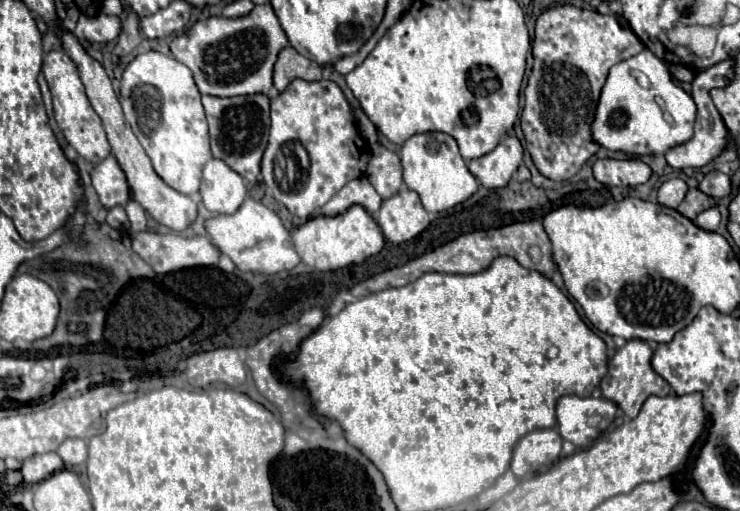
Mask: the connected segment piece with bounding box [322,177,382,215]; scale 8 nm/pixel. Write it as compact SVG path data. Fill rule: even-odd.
M360 177L346 183L322 207L322 215L338 215L338 213L344 213L352 205L362 205L370 215L374 215L380 209L380 203L382 203L382 197L376 193L376 189L368 183L366 177Z

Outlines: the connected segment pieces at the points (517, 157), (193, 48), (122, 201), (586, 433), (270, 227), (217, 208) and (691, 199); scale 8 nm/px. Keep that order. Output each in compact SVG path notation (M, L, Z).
M504 137L494 151L472 159L468 169L484 187L504 187L522 163L522 153L522 145L516 137Z
M270 3L256 5L248 15L226 19L210 17L196 21L184 35L174 37L170 49L174 57L192 69L196 85L202 95L234 97L272 91L272 67L280 49L288 45L288 39L278 23L278 17Z
M112 155L94 167L92 185L106 209L112 209L114 205L126 205L126 201L130 199L126 175Z
M576 395L560 397L556 403L558 433L564 441L586 449L600 435L598 431L604 431L614 421L616 409L618 407L608 399Z
M246 199L242 207L232 215L216 215L204 221L204 229L208 239L232 259L236 269L252 271L252 273L280 273L286 269L294 269L300 263L300 257L294 253L294 245L290 233L282 225L280 217L262 205L260 201Z
M212 159L202 173L200 197L212 213L232 213L246 197L246 185L242 177L232 171L224 161Z
M694 187L694 189L690 189L690 191L686 193L684 201L678 205L678 211L680 211L684 217L688 217L688 219L694 221L698 213L702 213L702 211L706 211L706 209L710 209L710 207L716 207L716 205L718 205L718 203L716 203L714 197L702 193L698 187Z

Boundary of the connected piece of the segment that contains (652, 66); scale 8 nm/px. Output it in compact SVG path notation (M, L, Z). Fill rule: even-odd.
M642 49L638 55L630 57L628 61L620 61L610 69L606 85L602 87L596 119L592 123L592 133L594 133L594 141L598 141L606 149L626 151L632 155L654 155L654 153L666 153L670 147L686 143L692 137L694 119L696 119L696 105L692 97L684 89L680 89L676 81L670 77L668 63L656 59L652 51Z

